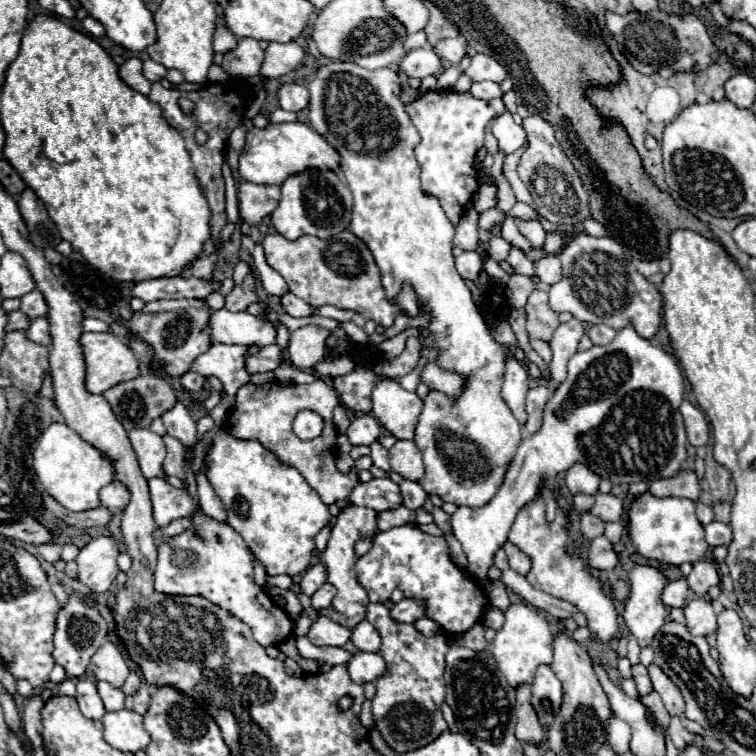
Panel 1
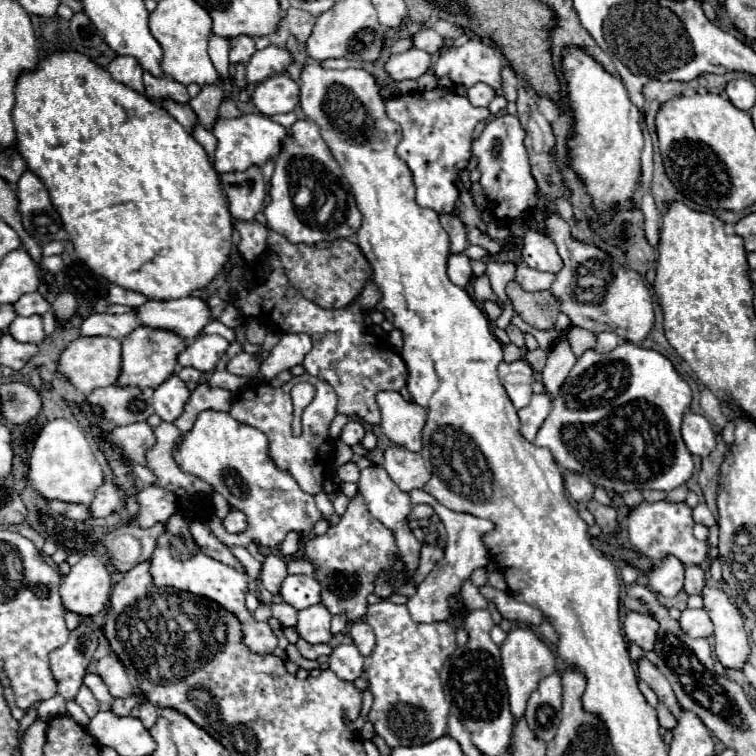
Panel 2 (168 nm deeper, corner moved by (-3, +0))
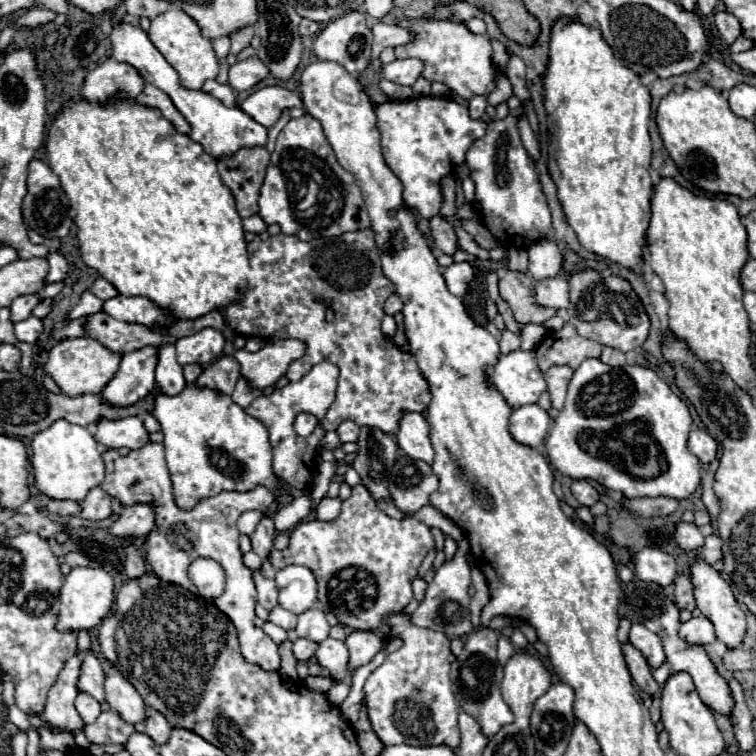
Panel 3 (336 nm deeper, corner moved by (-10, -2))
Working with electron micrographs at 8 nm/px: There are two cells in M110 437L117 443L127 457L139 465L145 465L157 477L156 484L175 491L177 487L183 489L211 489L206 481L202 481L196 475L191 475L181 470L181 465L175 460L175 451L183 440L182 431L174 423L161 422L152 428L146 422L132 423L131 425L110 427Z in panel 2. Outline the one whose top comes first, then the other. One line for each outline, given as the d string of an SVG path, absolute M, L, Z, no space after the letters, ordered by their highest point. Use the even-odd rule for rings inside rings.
M146 422L110 427L110 437L127 457L139 465L147 466L147 452L155 446L154 428Z
M161 422L161 424L154 428L156 437L155 446L147 452L147 468L150 469L157 477L156 484L161 487L166 487L171 491L175 491L177 487L183 489L211 489L206 481L202 481L196 475L191 475L186 471L181 470L181 465L175 460L175 451L178 449L183 440L182 431L176 427L174 423Z

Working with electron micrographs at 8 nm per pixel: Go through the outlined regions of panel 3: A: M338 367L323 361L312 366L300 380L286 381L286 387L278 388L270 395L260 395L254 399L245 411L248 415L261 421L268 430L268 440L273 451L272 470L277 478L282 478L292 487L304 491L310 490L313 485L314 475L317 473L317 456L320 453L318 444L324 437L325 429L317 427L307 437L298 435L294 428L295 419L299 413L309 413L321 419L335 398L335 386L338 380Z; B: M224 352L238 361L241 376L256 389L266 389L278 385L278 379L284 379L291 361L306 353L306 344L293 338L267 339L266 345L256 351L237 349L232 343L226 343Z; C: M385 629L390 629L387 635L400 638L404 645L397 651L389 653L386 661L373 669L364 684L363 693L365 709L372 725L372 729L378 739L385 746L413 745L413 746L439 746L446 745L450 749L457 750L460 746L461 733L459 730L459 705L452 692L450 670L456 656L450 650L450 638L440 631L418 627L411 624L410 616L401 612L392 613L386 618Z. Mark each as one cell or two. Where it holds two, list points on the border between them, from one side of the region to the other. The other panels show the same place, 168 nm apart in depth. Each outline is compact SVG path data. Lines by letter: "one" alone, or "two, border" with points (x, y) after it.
A: one
B: one
C: one

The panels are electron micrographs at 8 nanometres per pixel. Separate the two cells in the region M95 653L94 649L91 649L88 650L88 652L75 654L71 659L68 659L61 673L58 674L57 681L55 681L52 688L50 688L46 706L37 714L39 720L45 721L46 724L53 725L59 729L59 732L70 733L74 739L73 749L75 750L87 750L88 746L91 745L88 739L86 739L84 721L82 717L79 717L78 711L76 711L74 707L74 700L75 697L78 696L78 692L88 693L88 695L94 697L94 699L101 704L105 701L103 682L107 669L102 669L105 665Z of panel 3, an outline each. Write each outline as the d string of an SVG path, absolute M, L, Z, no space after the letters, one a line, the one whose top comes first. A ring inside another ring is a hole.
M94 649L88 650L79 665L79 677L75 682L75 688L79 692L88 693L99 703L104 703L105 693L103 682L107 669L102 669L104 663L95 655Z
M83 652L68 659L61 673L58 674L57 681L50 688L46 706L37 714L39 720L53 725L59 729L59 732L70 733L74 739L75 750L87 750L91 745L86 739L84 721L74 707L74 700L79 692L75 688L75 682L78 681L79 665L85 656L86 652Z

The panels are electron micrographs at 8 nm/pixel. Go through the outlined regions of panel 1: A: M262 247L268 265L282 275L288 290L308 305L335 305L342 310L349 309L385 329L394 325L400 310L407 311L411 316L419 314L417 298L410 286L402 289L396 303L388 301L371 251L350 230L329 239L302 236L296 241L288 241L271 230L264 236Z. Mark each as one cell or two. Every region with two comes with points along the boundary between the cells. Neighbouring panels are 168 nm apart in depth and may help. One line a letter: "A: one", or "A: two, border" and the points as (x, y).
A: one

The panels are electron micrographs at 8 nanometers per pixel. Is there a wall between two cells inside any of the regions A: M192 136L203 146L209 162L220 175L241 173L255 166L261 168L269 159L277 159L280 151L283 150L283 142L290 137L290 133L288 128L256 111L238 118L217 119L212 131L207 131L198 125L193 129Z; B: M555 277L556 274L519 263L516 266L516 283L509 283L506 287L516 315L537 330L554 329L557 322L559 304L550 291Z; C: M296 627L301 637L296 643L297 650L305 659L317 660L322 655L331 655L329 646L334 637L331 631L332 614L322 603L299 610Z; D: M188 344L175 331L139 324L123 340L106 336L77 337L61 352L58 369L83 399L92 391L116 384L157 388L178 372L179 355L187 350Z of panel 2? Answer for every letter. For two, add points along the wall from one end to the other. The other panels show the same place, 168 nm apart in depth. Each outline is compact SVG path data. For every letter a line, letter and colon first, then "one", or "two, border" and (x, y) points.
A: two, border (212, 131), (217, 142), (213, 164)
B: two, border (516, 283), (526, 290), (549, 290)
C: two, border (301, 638), (311, 643), (327, 644)
D: two, border (122, 340), (121, 362), (118, 383)

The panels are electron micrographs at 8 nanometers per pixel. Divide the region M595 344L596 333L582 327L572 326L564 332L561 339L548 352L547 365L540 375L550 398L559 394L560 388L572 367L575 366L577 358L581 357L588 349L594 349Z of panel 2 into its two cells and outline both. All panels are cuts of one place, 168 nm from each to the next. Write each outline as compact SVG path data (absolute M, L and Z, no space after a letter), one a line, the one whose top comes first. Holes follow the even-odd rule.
M572 326L566 332L564 337L570 340L570 345L576 357L581 357L588 349L594 349L596 344L596 333L593 333L582 327Z
M564 335L548 352L547 365L542 370L540 379L550 398L554 398L559 394L560 388L571 372L572 367L575 366L577 358L570 345L570 340L567 340Z

